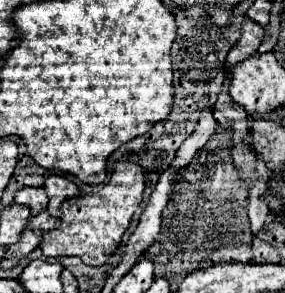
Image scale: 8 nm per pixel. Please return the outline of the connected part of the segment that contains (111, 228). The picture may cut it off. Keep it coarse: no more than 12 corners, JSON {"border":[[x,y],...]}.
{"border":[[118,161],[98,195],[62,201],[46,257],[104,265],[144,193],[144,171]]}

